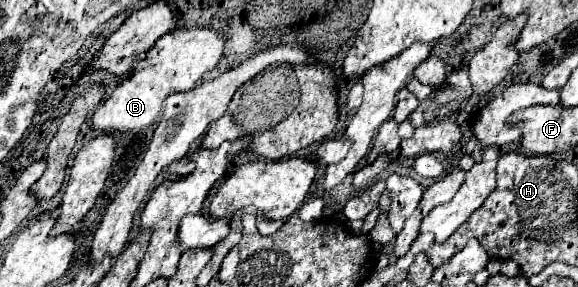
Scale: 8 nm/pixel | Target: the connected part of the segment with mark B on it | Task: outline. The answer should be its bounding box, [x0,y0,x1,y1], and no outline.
[92,29,224,133]

